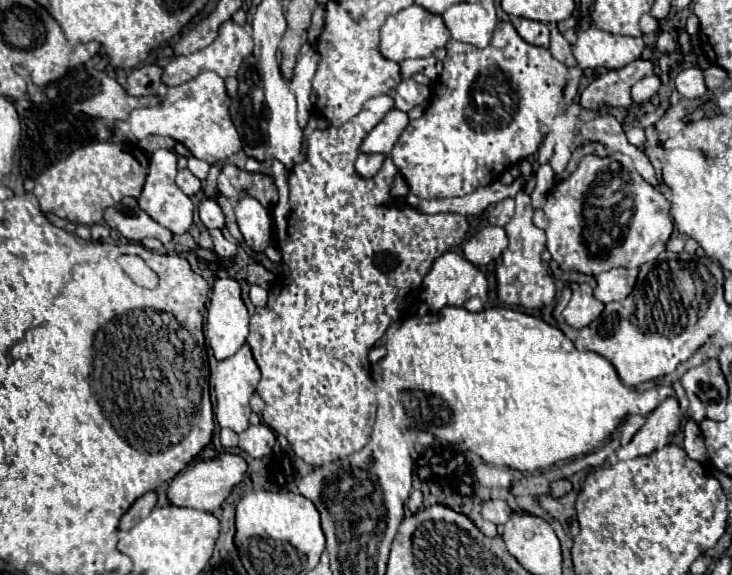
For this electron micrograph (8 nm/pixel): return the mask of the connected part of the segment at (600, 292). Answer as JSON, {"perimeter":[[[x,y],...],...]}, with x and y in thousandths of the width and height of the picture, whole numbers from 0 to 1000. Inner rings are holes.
{"perimeter":[[[835,468],[821,478],[816,478],[816,499],[810,503],[810,513],[821,527],[848,523],[854,520],[870,489],[870,468]]]}

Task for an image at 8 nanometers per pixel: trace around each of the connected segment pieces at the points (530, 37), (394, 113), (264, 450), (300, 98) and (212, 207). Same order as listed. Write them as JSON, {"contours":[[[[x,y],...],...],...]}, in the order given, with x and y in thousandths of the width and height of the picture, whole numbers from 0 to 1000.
{"contours":[[[[701,30],[698,40],[701,40],[704,54],[709,57],[709,64],[714,71],[720,71],[723,78],[747,82],[747,75],[750,75],[750,47],[745,40],[725,37],[725,33],[709,33],[709,30]]],[[[534,190],[520,214],[515,214],[510,221],[510,228],[496,242],[490,263],[493,266],[520,266],[520,270],[531,270],[540,245],[545,242],[548,228],[553,224],[553,217],[559,214],[556,200],[551,193],[542,193],[542,190]]],[[[359,736],[343,739],[337,750],[332,750],[327,757],[327,781],[335,784],[337,791],[343,791],[346,798],[357,798],[357,795],[367,791],[373,774],[376,774],[376,757]]],[[[422,85],[417,96],[408,99],[398,137],[398,158],[406,169],[406,214],[411,224],[419,217],[419,207],[425,200],[425,141],[430,134],[436,103],[436,92],[430,85]]],[[[280,346],[275,350],[272,357],[272,374],[275,374],[275,384],[280,395],[286,398],[305,398],[307,395],[307,374],[302,367],[302,360],[291,350],[291,346]]]]}

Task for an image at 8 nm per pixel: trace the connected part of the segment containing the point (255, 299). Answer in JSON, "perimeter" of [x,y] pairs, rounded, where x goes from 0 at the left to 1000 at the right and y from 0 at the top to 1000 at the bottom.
{"perimeter":[[[343,496],[343,503],[340,503],[340,520],[343,520],[343,527],[346,527],[348,534],[359,534],[359,530],[365,527],[365,506],[362,506],[359,499],[354,499],[354,496]]]}

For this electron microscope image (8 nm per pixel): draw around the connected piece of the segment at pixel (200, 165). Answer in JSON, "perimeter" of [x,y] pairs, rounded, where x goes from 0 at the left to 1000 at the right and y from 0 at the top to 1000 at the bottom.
{"perimeter":[[[269,273],[255,277],[255,292],[275,315],[279,315],[284,304],[288,287],[283,280],[275,280]]]}

